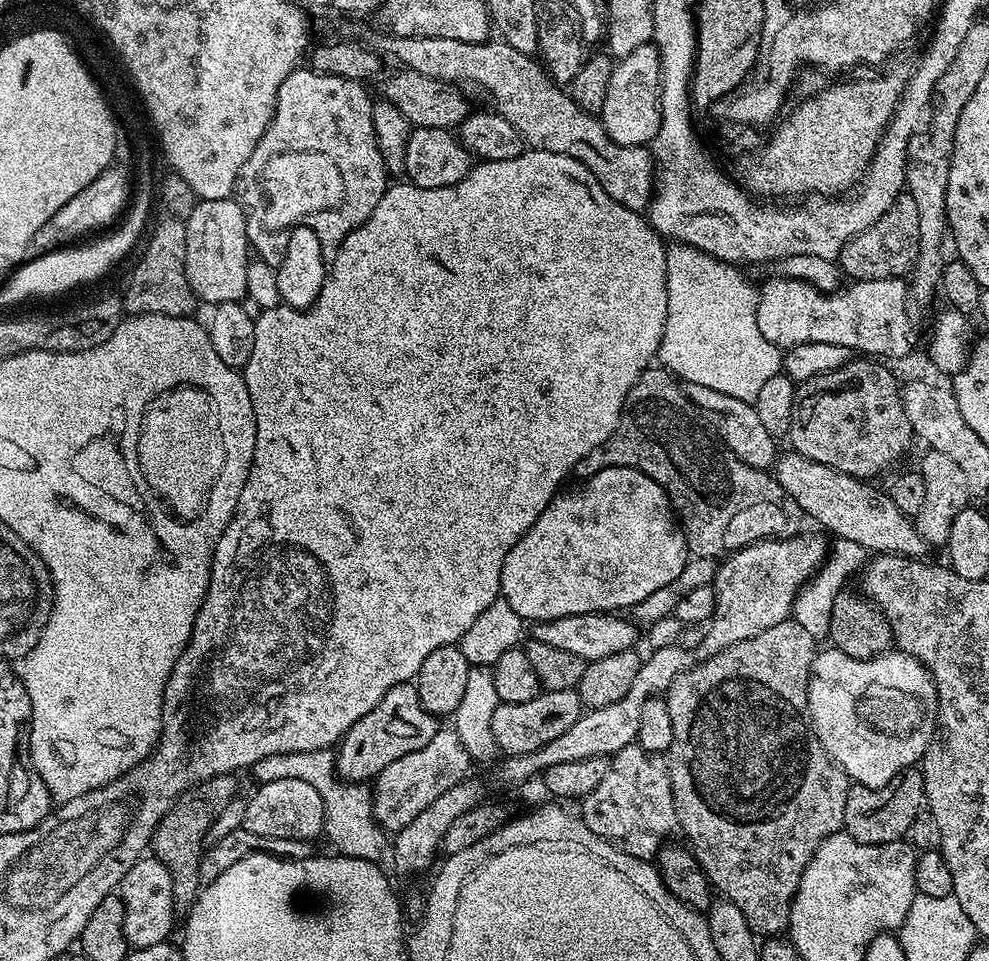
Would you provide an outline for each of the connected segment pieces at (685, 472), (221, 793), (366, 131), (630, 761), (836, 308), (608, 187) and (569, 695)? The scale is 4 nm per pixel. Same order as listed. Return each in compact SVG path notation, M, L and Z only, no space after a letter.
M649 366L638 378L638 382L634 382L630 394L626 394L626 402L620 415L620 424L614 430L614 434L600 448L590 450L590 454L581 458L576 467L575 475L580 478L587 478L598 474L604 468L639 468L641 472L645 472L647 476L658 481L664 487L665 492L668 493L668 501L672 503L679 523L684 529L684 541L688 544L688 551L694 556L724 558L740 548L744 548L747 544L756 544L760 540L788 540L791 536L801 535L803 528L800 527L806 524L804 511L800 509L798 502L794 502L794 498L790 498L790 494L786 494L786 490L782 490L782 486L776 481L775 475L769 474L763 468L746 466L746 462L739 460L725 444L719 443L715 435L702 423L696 407L688 401L688 396L683 390L681 381L660 366Z
M229 774L212 776L208 780L198 782L172 805L154 830L150 852L170 872L174 890L174 910L178 914L187 913L196 897L200 895L202 885L198 878L198 866L206 847L204 832L210 830L214 818L218 818L218 814L222 814L222 810L230 806L232 800L237 799L236 778L235 775Z
M301 66L291 72L282 82L276 95L276 109L272 115L270 126L266 134L258 142L252 160L267 161L274 155L283 152L321 152L333 160L342 176L344 196L338 206L310 215L306 224L316 232L316 237L322 247L322 256L326 264L330 264L336 257L342 242L356 229L370 214L374 214L374 206L382 202L382 194L390 186L390 177L386 166L382 162L382 150L378 150L378 142L374 134L374 118L372 117L373 97L368 97L365 85L359 80L342 78L341 76L327 76L312 71L311 67Z
M635 742L627 744L625 748L611 756L606 778L589 796L584 797L579 808L578 812L584 825L590 830L594 830L594 834L598 834L598 838L610 842L618 850L626 850L626 854L634 854L634 858L643 860L652 860L671 837L668 835L672 831L675 833L678 828L668 761L663 755L642 750L640 745Z
M773 276L773 280L759 285L756 317L758 330L762 330L762 338L766 338L766 342L770 342L775 348L787 350L806 342L830 342L834 346L846 346L853 353L863 354L868 358L888 358L884 356L904 356L916 344L916 328L912 325L911 314L908 313L910 288L903 279L855 281L848 284L848 289L845 287L830 293L819 292L814 286L789 276Z
M392 36L384 44L383 51L393 56L397 60L397 65L414 70L418 74L426 74L430 78L446 84L463 85L463 80L468 84L473 84L476 88L481 88L486 95L492 99L491 107L518 134L522 134L525 145L532 150L546 150L554 154L566 154L566 158L574 158L574 162L582 162L594 178L614 198L614 202L622 202L630 210L643 213L652 202L654 185L658 179L658 168L654 163L654 157L647 147L622 146L606 134L599 115L582 110L572 101L571 96L559 83L548 74L545 66L539 59L533 58L529 53L522 50L514 50L506 41L499 38L489 38L483 44L467 44L458 42L454 38L402 38Z
M571 688L553 692L541 690L534 698L530 698L530 702L501 703L497 706L490 718L490 730L497 749L504 756L530 754L546 746L546 742L554 742L558 734L570 730L570 726L574 726L574 722L578 722L581 715L582 705L579 691Z

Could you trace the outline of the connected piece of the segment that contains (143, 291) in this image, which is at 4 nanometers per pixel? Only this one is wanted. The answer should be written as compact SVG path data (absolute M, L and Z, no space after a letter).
M164 218L164 221L152 232L132 277L128 280L128 289L124 292L122 308L133 316L156 314L159 318L188 318L198 307L196 295L192 293L190 282L186 278L186 230L187 223L182 220Z

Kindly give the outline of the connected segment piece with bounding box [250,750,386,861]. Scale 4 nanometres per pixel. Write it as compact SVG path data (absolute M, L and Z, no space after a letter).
M323 750L320 752L287 752L286 754L274 754L266 756L257 761L250 768L251 774L257 776L260 784L265 784L278 778L302 778L302 782L310 782L318 794L322 794L324 803L324 831L323 835L328 836L328 840L333 844L335 851L341 856L353 856L363 860L381 859L380 855L386 852L386 833L383 828L379 827L376 819L372 816L372 793L363 783L345 782L336 774L336 758L331 751Z

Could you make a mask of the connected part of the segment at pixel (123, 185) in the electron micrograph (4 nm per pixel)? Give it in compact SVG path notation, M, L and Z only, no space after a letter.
M124 166L105 170L105 174L99 175L94 182L90 182L86 186L86 190L74 194L74 198L70 198L70 202L66 202L66 206L62 206L62 210L58 210L58 214L54 214L54 218L50 218L50 222L44 223L38 234L34 234L31 251L37 256L44 256L48 252L55 252L58 248L71 245L73 242L87 237L84 235L94 231L95 228L105 227L104 229L107 229L125 211L126 205L129 203L128 174L130 178L130 172L127 170L129 169Z

